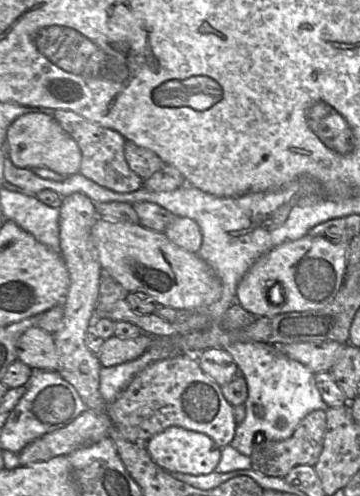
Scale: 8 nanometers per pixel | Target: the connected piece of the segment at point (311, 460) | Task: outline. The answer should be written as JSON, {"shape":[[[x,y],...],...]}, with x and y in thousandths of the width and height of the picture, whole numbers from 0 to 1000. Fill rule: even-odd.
{"shape":[[[875,827],[858,833],[825,859],[811,879],[783,889],[733,887],[728,875],[714,875],[728,889],[706,891],[694,919],[697,946],[736,960],[789,964],[822,940],[872,940],[897,907],[908,863],[906,841],[906,831],[897,827]]]}

